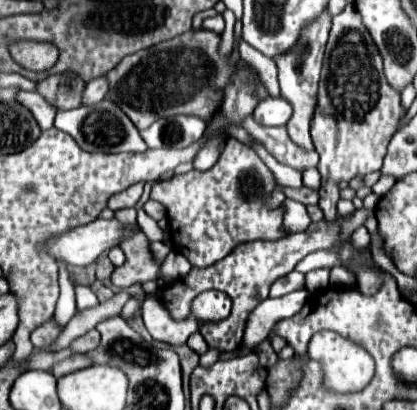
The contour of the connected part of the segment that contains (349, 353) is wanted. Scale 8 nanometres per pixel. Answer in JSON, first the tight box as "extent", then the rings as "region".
{"extent":[309,331,375,393],"region":[[[319,331],[311,337],[309,357],[321,363],[323,383],[327,389],[331,389],[331,393],[357,393],[365,389],[365,383],[369,383],[375,375],[373,357],[361,347],[357,347],[357,343],[353,343],[351,339],[345,339],[333,331]]]}

